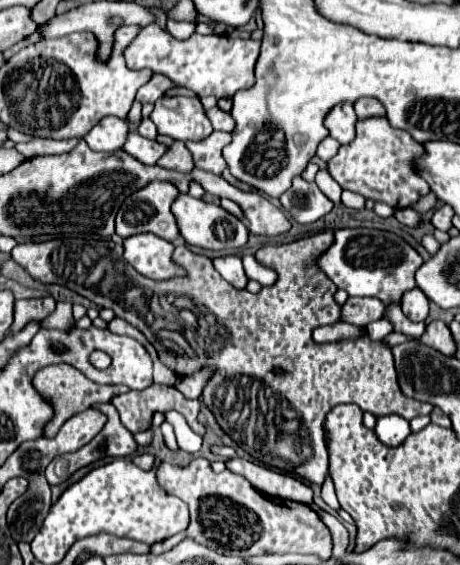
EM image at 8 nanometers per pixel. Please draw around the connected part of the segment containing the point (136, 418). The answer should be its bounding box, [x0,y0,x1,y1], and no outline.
[110,384,206,436]

